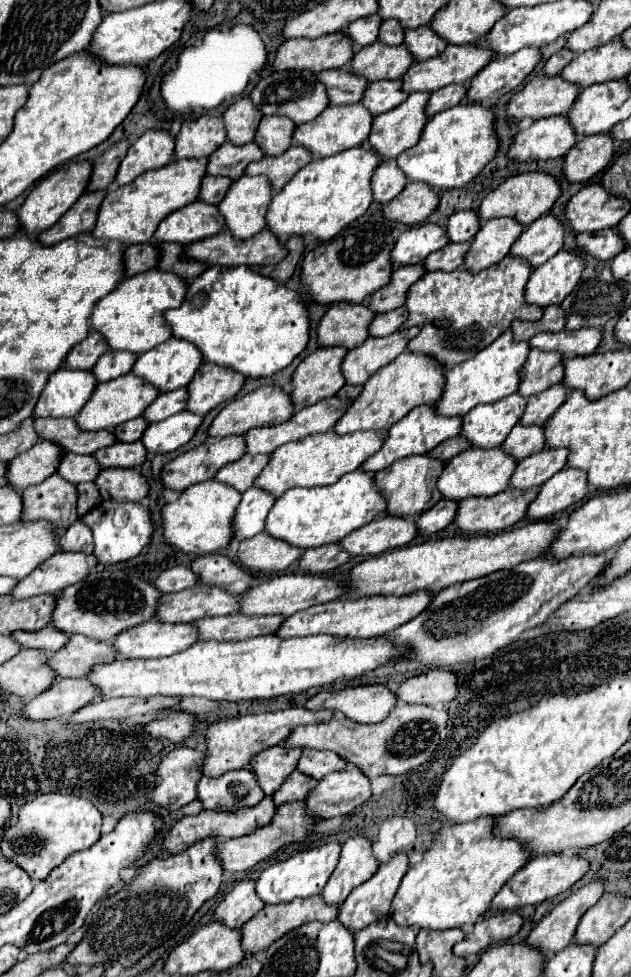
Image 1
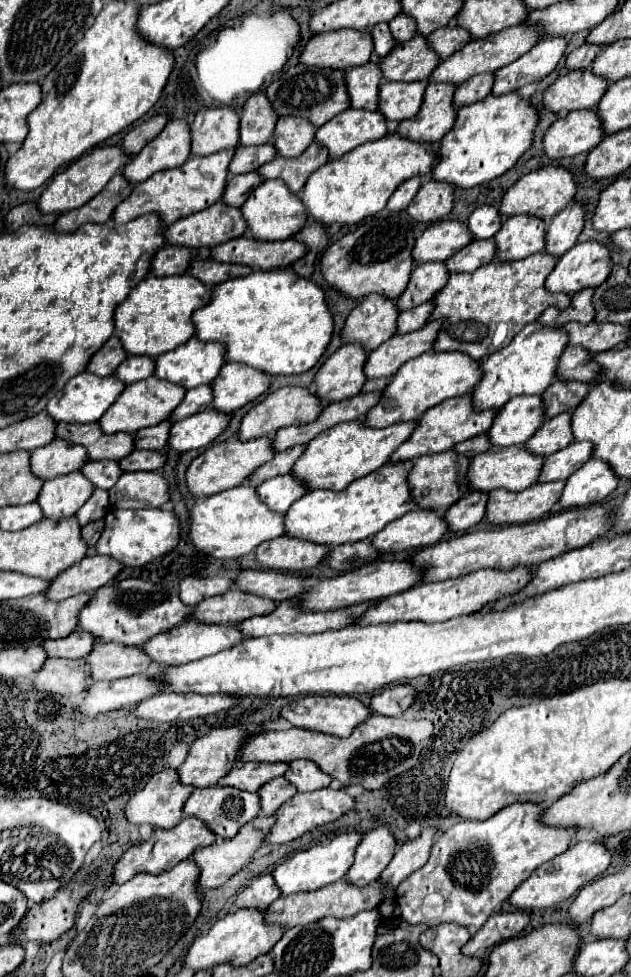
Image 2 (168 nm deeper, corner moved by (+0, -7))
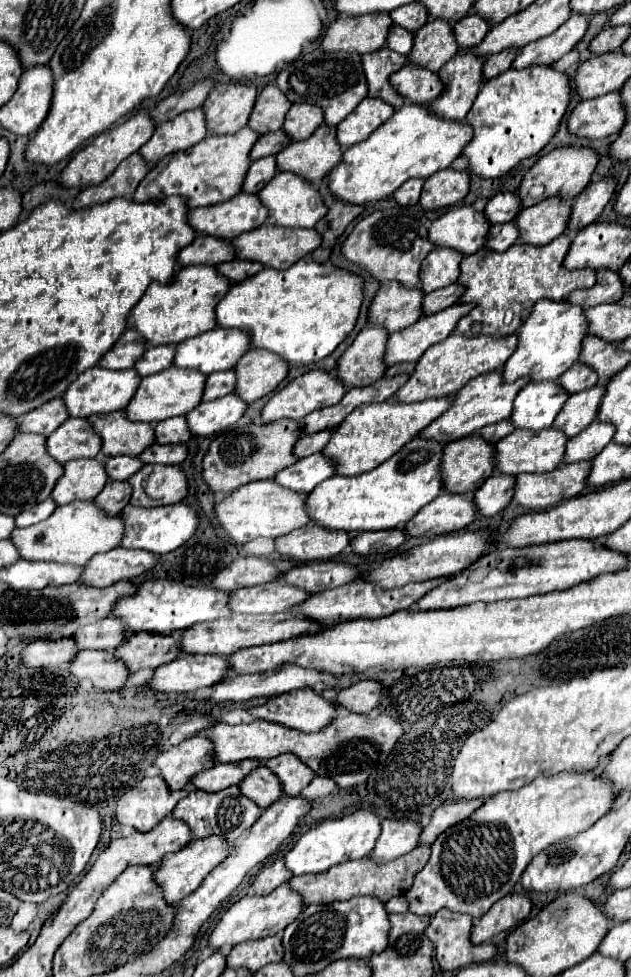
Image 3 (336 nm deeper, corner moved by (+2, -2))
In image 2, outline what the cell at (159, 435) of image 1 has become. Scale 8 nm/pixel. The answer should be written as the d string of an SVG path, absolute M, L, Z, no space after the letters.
M212 408L192 414L184 420L178 420L178 422L174 422L174 426L170 430L168 448L178 450L178 452L204 448L210 442L214 442L228 428L230 420L232 420L232 414L212 410Z

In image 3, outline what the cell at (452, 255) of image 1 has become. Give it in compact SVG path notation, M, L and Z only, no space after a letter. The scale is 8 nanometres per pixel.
M510 221L506 225L492 225L486 237L486 249L494 249L494 251L506 251L510 245L514 245L518 239L518 229L516 225Z

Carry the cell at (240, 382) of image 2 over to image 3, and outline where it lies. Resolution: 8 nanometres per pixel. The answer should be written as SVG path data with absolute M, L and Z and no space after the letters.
M250 349L236 363L234 371L234 395L246 403L254 403L278 387L278 383L288 375L288 365L282 365L282 361L278 361L278 357L270 357L270 353L262 353L262 349Z

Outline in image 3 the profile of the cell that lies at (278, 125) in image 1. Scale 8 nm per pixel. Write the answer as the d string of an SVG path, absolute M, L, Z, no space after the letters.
M300 103L290 107L282 129L292 141L302 141L302 139L308 139L322 123L324 123L322 109L318 109L316 105Z

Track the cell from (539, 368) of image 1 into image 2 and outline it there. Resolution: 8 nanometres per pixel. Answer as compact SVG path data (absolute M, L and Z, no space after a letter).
M568 346L558 364L558 378L580 382L590 382L596 378L596 364L592 362L592 354L580 346Z

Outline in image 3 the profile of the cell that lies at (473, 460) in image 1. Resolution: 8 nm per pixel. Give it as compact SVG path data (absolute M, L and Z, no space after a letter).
M546 429L538 433L510 433L502 441L494 445L492 463L494 469L502 475L518 475L518 473L548 473L562 463L562 449L566 445L566 435L558 429Z

